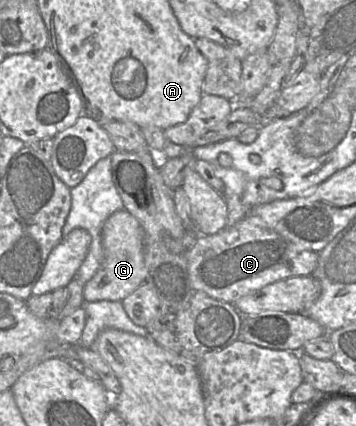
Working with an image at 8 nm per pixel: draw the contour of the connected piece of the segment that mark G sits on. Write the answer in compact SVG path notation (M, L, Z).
M126 209L114 212L102 228L104 259L92 279L84 285L85 302L122 301L144 283L146 268L143 255L144 230L139 220Z

